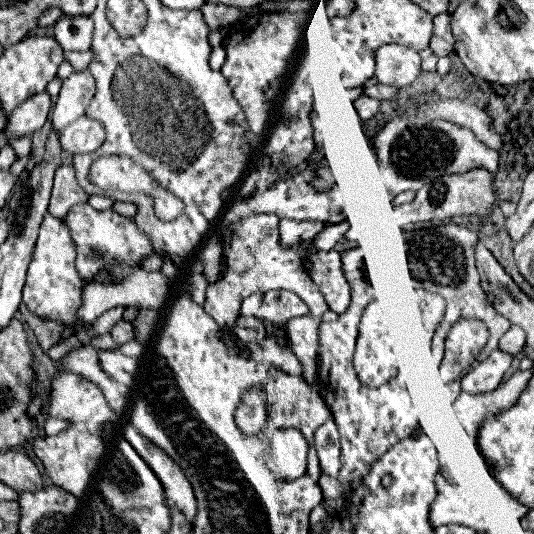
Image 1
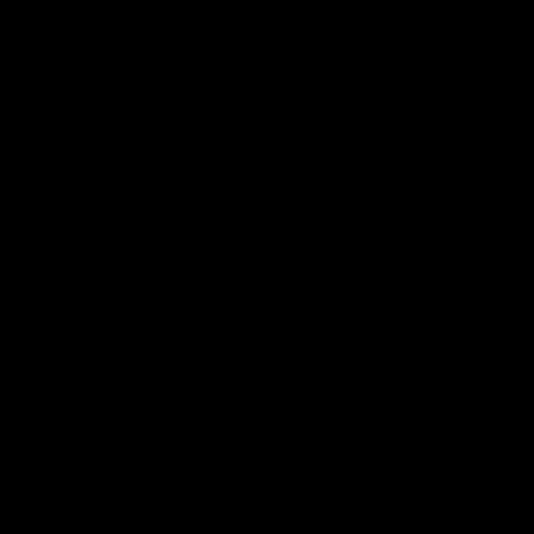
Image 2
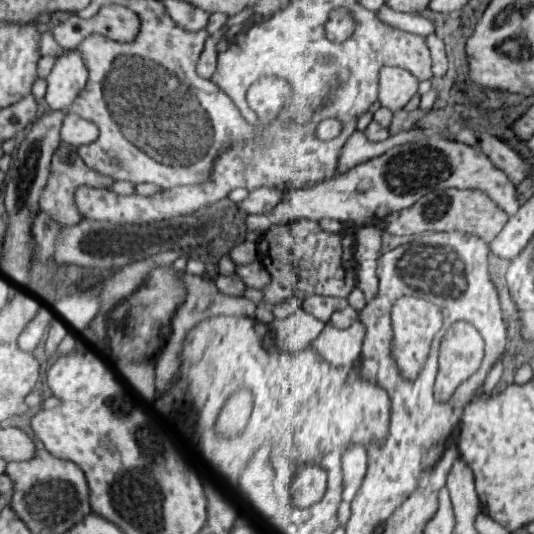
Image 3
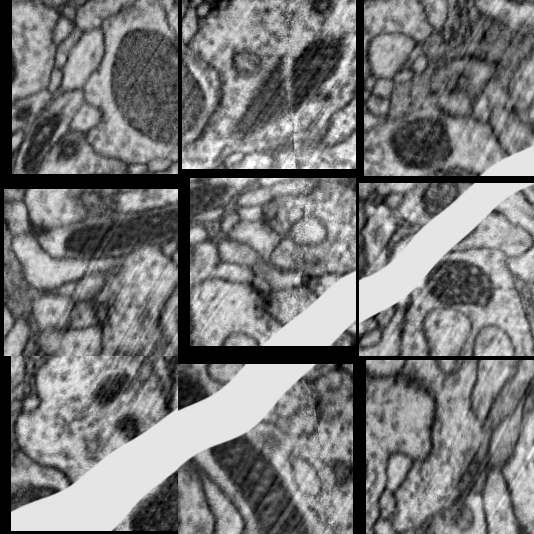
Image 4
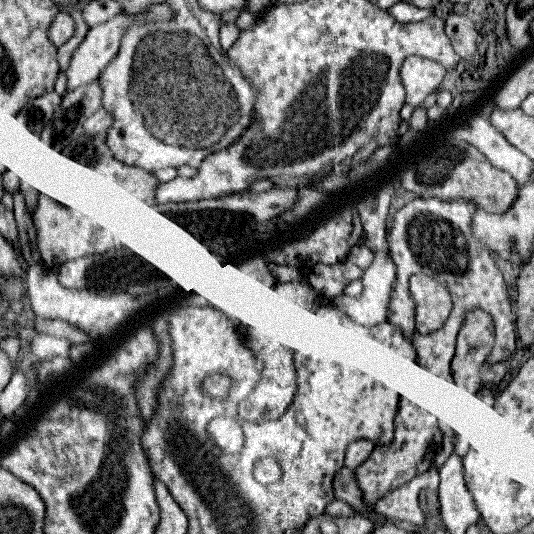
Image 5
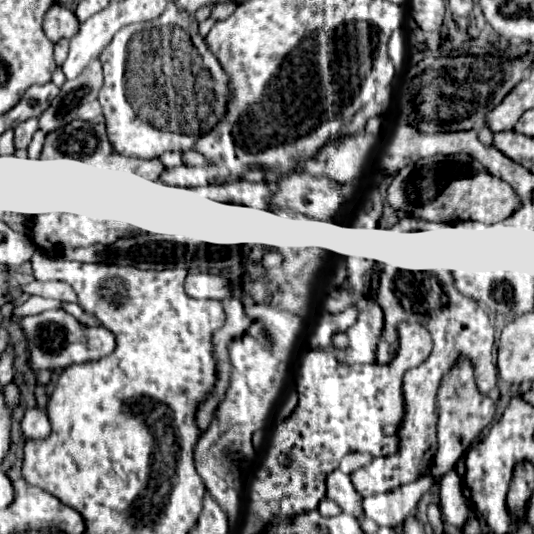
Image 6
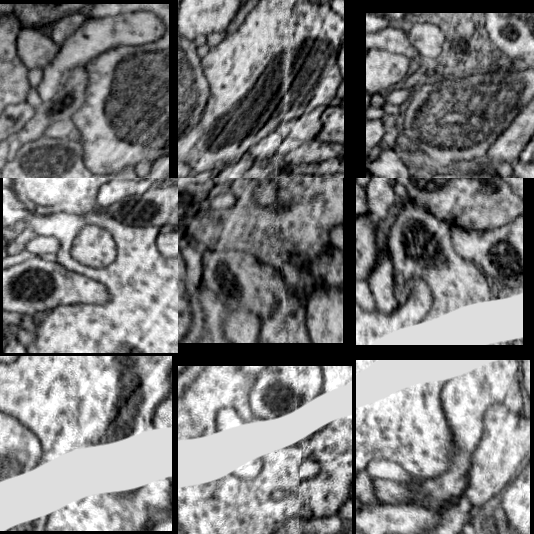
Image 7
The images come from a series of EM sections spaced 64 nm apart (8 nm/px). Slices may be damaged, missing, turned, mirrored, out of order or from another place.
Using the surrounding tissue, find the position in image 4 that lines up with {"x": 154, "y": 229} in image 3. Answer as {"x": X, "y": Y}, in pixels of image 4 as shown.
{"x": 146, "y": 221}

